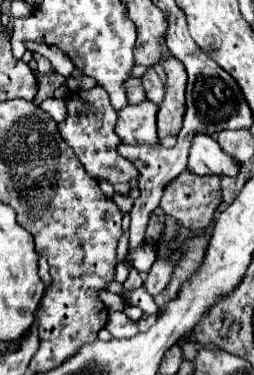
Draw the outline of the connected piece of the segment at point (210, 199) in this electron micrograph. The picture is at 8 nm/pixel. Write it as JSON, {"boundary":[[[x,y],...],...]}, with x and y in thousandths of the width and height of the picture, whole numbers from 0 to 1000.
{"boundary":[[[728,456],[650,493],[626,552],[650,563],[650,573],[689,579],[705,595],[783,621],[831,595],[862,541],[870,515],[854,467],[791,472]]]}

